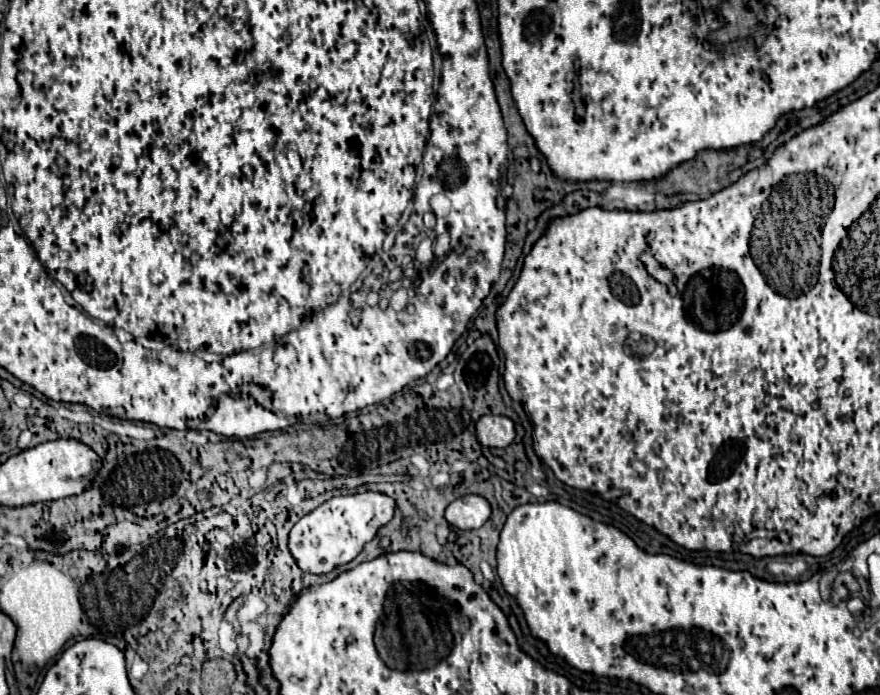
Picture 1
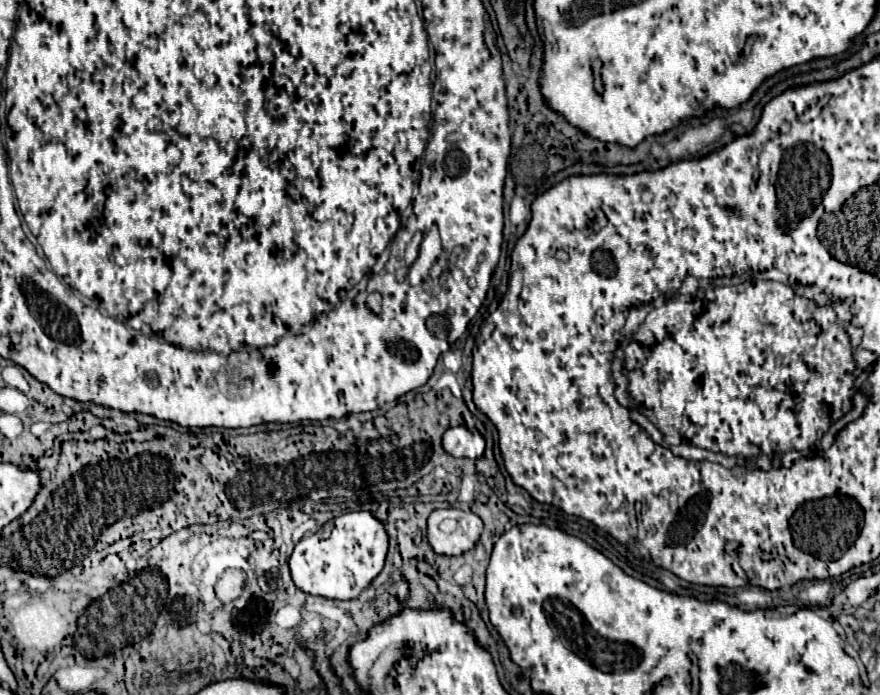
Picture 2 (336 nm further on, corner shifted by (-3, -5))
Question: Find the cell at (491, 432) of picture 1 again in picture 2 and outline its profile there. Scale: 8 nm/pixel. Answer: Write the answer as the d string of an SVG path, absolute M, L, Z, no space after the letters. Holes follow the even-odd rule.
M466 426L448 428L442 436L444 450L456 458L480 458L486 448L486 440L478 430L468 430Z

